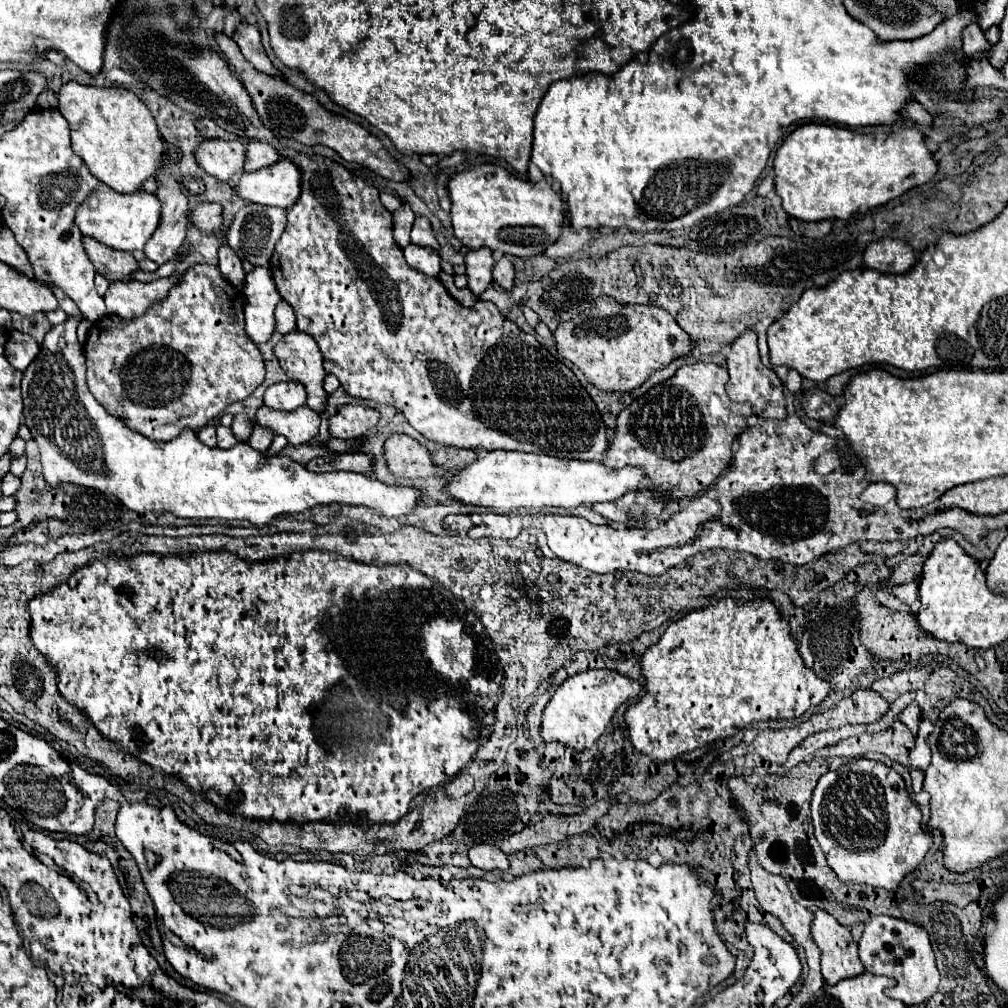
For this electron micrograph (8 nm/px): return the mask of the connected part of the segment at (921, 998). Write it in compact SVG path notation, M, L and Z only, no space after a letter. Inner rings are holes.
M873 916L865 924L863 936L859 940L859 960L863 962L865 972L897 980L897 986L885 994L889 998L901 1000L905 1006L927 1002L937 992L939 970L935 966L933 948L927 932L915 924L891 916Z

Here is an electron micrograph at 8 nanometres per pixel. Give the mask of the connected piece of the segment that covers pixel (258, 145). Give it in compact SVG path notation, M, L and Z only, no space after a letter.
M251 140L247 144L247 154L245 154L244 170L253 172L259 168L263 168L277 162L279 156L275 152L275 148L271 148L265 142L255 142Z

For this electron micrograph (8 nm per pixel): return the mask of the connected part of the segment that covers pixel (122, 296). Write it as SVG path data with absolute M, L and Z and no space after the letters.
M181 276L159 278L147 284L139 280L129 280L129 284L111 284L105 294L107 314L117 314L121 318L139 318L153 304L161 302L179 280Z

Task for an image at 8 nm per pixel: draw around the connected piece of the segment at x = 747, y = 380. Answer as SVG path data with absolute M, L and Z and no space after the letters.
M745 330L739 338L733 340L731 352L727 356L727 368L729 368L729 382L727 382L727 396L735 402L749 402L753 408L753 414L765 420L785 420L787 418L787 406L785 406L785 386L777 378L777 374L769 368L765 368L759 360L757 350L757 334L753 330Z

